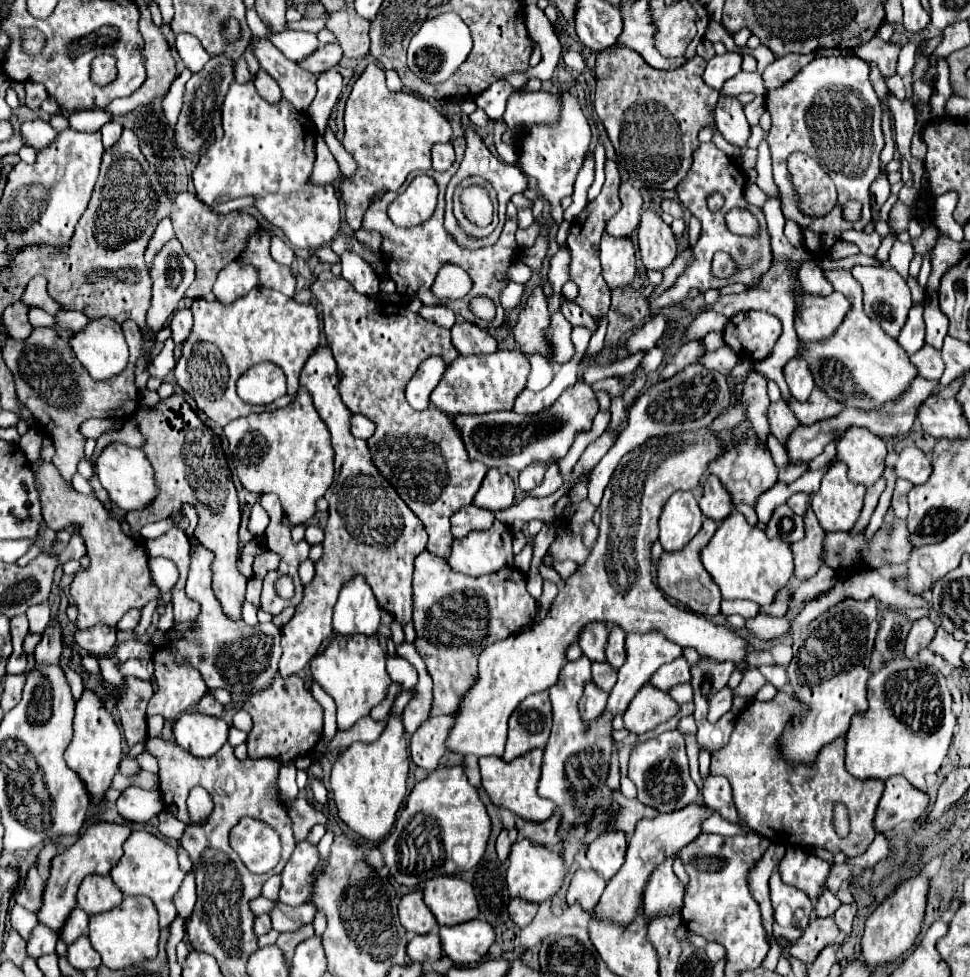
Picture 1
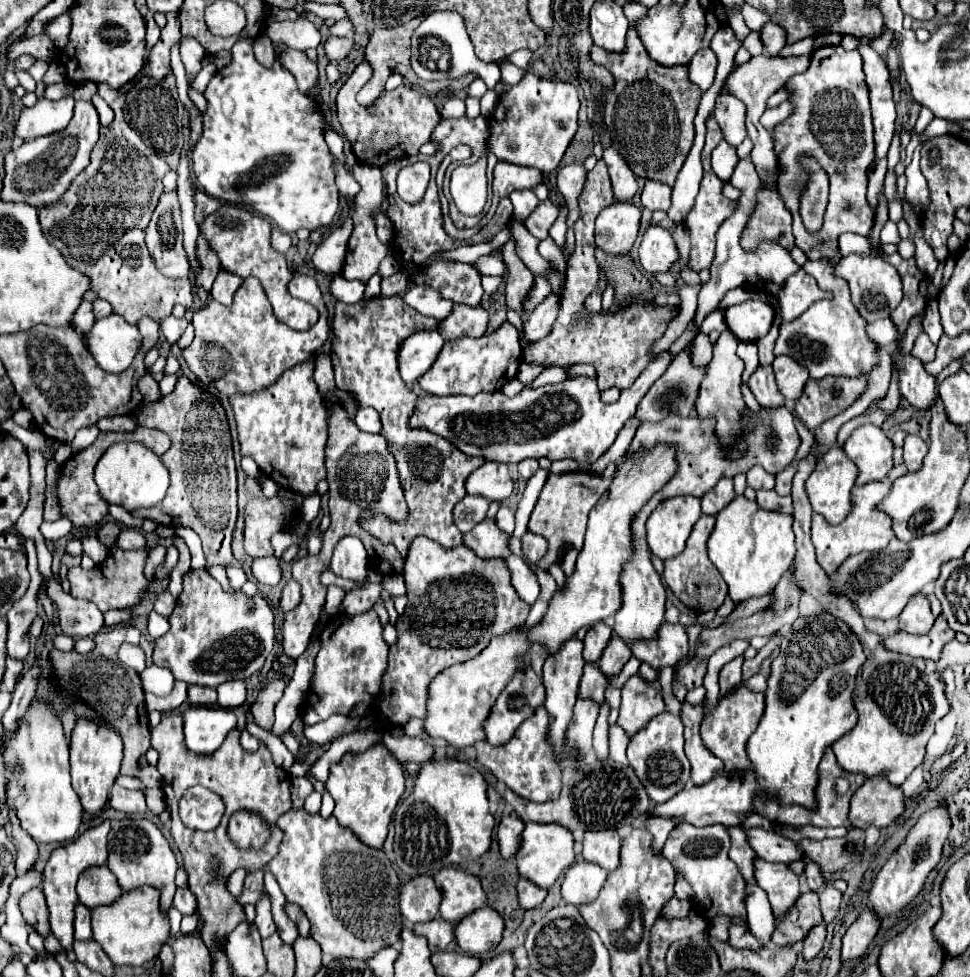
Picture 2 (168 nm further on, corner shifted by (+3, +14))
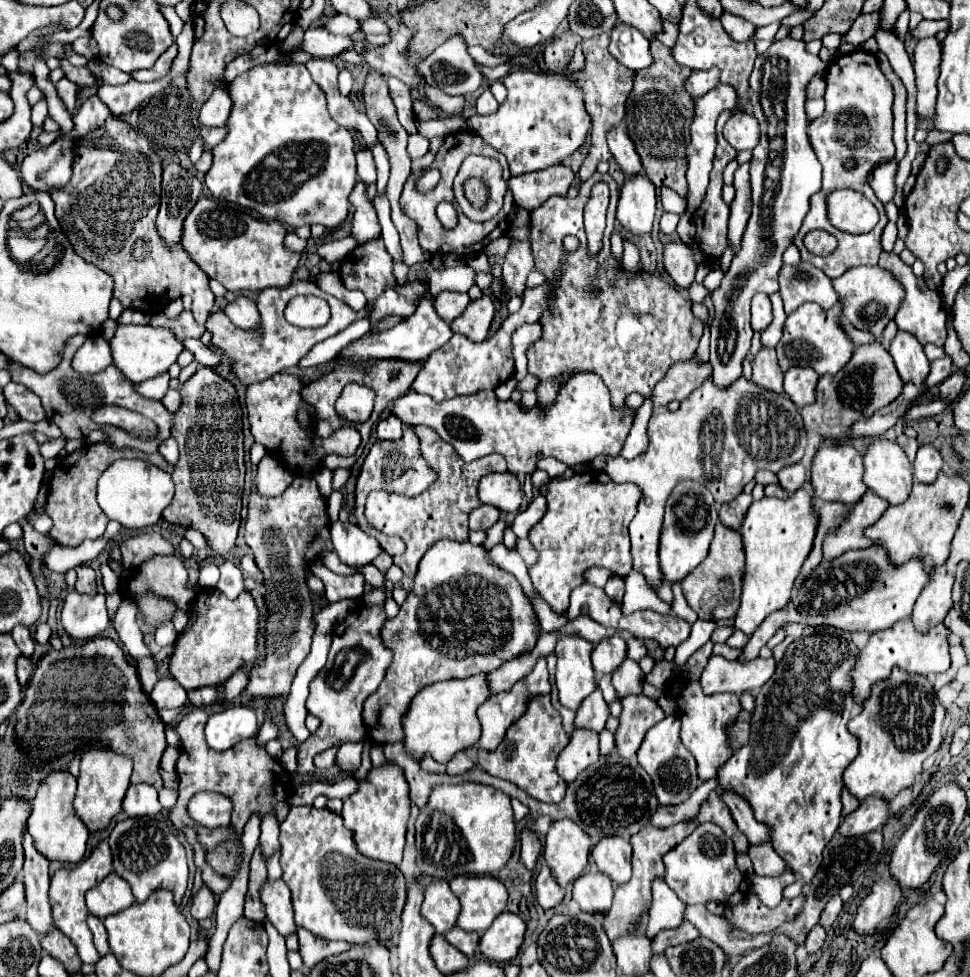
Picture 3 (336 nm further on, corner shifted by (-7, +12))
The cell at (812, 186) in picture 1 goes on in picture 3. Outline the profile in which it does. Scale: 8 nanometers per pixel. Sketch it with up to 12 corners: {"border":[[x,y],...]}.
{"border":[[812,230],[804,244],[812,254],[826,256],[838,242],[826,230]]}

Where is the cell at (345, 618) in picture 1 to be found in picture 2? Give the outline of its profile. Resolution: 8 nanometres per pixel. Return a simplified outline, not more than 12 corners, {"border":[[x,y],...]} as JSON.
{"border":[[344,536],[334,546],[330,570],[366,580],[368,556],[362,540]]}

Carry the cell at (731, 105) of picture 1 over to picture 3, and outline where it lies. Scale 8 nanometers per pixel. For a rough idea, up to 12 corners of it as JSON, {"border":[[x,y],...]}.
{"border":[[734,112],[724,138],[736,150],[752,150],[760,126],[750,112]]}

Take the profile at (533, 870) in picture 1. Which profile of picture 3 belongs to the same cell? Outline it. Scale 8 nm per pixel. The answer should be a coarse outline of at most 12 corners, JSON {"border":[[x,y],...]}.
{"border":[[552,822],[542,856],[562,888],[584,872],[590,838]]}

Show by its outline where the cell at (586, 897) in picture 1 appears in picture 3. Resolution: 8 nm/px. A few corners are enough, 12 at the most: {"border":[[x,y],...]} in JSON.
{"border":[[590,870],[574,880],[580,910],[606,914],[614,886]]}

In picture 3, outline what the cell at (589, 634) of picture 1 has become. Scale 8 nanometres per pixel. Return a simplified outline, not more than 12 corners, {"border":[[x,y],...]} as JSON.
{"border":[[618,634],[592,650],[596,674],[612,674],[626,658],[626,640]]}

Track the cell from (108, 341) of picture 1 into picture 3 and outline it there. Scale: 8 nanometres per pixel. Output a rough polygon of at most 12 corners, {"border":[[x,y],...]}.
{"border":[[120,324],[112,360],[140,384],[166,372],[182,342],[166,328]]}

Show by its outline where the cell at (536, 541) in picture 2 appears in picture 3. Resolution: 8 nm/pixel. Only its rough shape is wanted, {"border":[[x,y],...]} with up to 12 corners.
{"border":[[528,538],[520,540],[516,550],[530,568],[536,564],[536,548]]}

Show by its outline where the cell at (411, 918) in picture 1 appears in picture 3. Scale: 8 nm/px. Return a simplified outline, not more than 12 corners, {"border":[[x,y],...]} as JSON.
{"border":[[446,880],[424,890],[422,918],[436,934],[456,924],[460,902]]}

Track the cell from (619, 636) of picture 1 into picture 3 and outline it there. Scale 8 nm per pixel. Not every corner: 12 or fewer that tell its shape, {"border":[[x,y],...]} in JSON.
{"border":[[626,658],[612,672],[620,698],[642,692],[644,672]]}

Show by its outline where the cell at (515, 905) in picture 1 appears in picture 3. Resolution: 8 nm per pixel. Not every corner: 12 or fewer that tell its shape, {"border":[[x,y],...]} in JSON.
{"border":[[548,866],[536,876],[536,898],[544,910],[556,908],[564,890]]}

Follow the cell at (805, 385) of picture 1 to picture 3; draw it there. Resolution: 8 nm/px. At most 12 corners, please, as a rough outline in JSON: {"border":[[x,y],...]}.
{"border":[[794,366],[784,390],[798,408],[814,402],[818,374]]}

